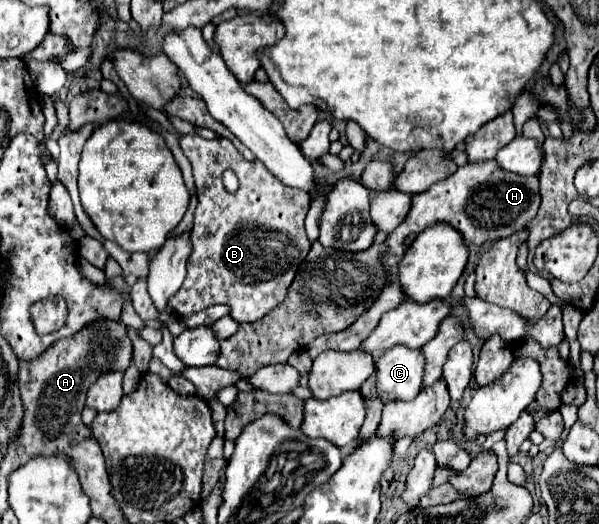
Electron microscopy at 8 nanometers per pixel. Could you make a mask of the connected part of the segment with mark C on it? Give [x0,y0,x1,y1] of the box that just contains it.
[378,344,424,402]

